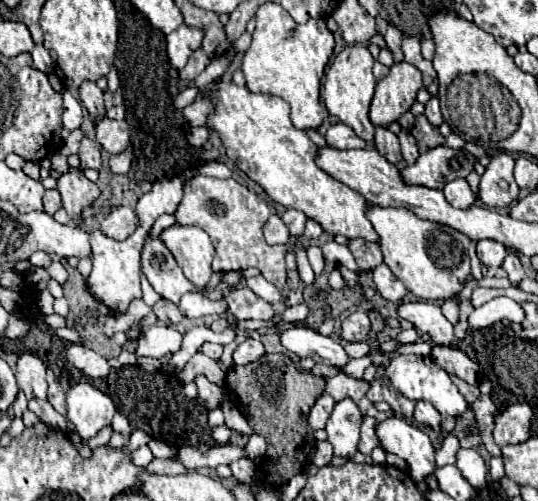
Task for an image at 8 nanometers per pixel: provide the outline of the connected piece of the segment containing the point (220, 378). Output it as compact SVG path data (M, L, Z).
M196 352L192 358L190 358L190 362L186 364L186 368L184 368L184 374L180 374L180 378L184 378L186 376L186 380L190 382L190 380L194 380L196 376L200 376L200 374L204 374L210 382L214 382L214 384L224 384L224 372L218 368L218 362L214 362L214 360L210 360L208 356L204 356L202 352Z

